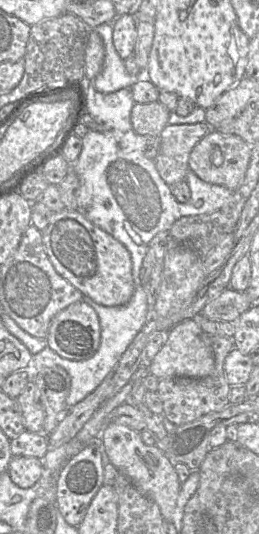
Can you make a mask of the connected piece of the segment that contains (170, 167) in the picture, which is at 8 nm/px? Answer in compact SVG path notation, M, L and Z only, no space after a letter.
M206 122L194 124L167 124L159 135L156 168L166 184L185 181L188 160L194 146L210 131Z

